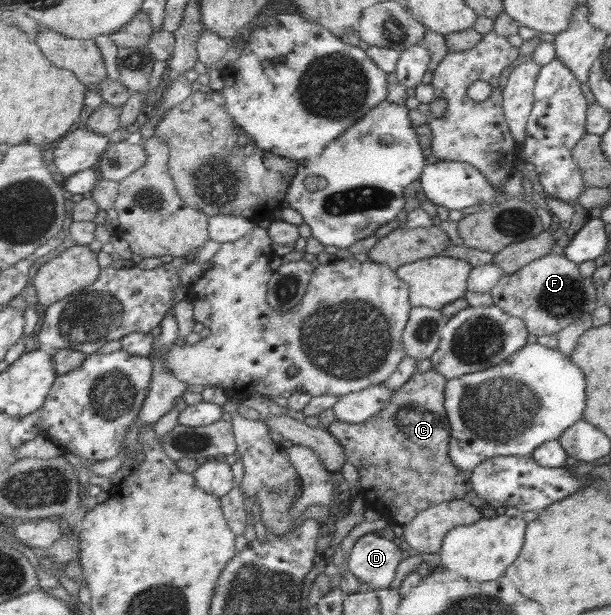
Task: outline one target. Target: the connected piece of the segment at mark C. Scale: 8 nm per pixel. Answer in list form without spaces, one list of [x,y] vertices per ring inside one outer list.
[[[431,369],[427,372],[417,372],[402,388],[399,388],[394,393],[394,402],[391,402],[383,411],[380,411],[370,420],[365,421],[365,423],[351,423],[337,418],[329,426],[330,431],[332,431],[346,447],[348,461],[354,463],[360,469],[362,475],[361,494],[364,496],[367,506],[379,513],[382,518],[387,519],[391,524],[401,524],[404,527],[413,522],[422,511],[453,499],[464,499],[467,493],[471,491],[471,484],[473,483],[472,470],[468,469],[467,471],[463,471],[455,467],[451,461],[451,434],[453,432],[451,431],[450,415],[446,408],[446,389],[449,381],[450,379],[446,375],[443,375],[440,371],[435,369]]]

